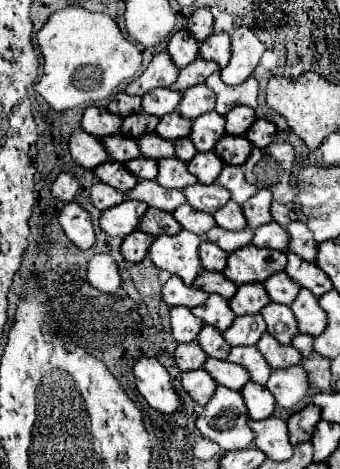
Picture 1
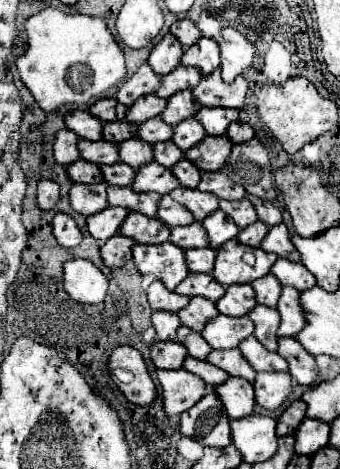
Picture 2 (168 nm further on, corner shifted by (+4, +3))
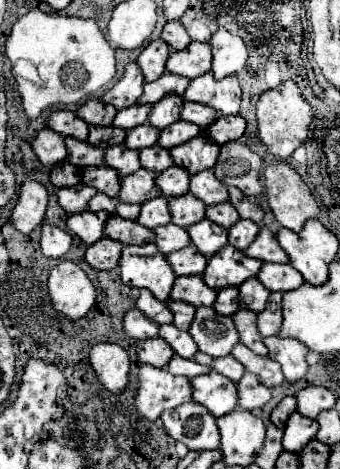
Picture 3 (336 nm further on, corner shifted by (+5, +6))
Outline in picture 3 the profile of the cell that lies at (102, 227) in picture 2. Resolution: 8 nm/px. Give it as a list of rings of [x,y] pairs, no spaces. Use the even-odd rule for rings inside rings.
[[[83,211],[83,213],[69,215],[67,229],[73,235],[77,235],[85,245],[93,245],[95,241],[99,241],[103,237],[103,227],[105,227],[107,219],[109,219],[109,215],[105,211],[99,211],[99,213]]]

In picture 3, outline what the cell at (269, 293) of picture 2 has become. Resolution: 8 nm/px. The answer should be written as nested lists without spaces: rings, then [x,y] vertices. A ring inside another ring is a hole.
[[[255,277],[241,283],[239,287],[239,307],[241,309],[251,309],[255,313],[261,313],[265,309],[267,297],[269,297],[269,291],[259,281],[255,281]]]

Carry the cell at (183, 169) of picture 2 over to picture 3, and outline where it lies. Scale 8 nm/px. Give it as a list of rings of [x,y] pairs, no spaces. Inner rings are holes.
[[[177,165],[169,167],[165,173],[159,173],[155,181],[157,181],[157,189],[167,199],[189,193],[189,173]]]

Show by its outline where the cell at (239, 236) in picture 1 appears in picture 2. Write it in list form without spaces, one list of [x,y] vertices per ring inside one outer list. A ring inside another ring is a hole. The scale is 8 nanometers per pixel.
[[[194,222],[190,226],[178,226],[172,230],[170,242],[178,244],[180,248],[196,248],[196,246],[206,246],[206,230],[202,228],[200,222]]]

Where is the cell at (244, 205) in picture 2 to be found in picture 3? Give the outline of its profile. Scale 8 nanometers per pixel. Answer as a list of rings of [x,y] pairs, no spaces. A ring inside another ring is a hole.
[[[221,203],[221,205],[213,205],[213,207],[207,207],[205,209],[205,219],[225,227],[225,229],[231,229],[237,221],[239,221],[239,213],[233,209],[233,205],[229,203]]]

